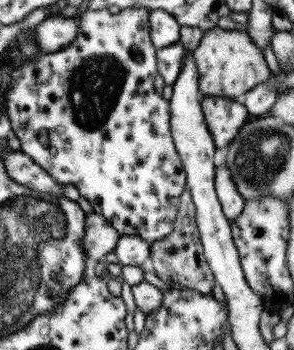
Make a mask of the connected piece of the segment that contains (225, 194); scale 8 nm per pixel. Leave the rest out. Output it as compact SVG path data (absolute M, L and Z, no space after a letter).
M224 165L223 168L218 168L214 172L214 188L217 190L222 213L231 223L242 213L245 202L242 196L239 196L235 184L233 184L232 177L227 171L227 165Z

